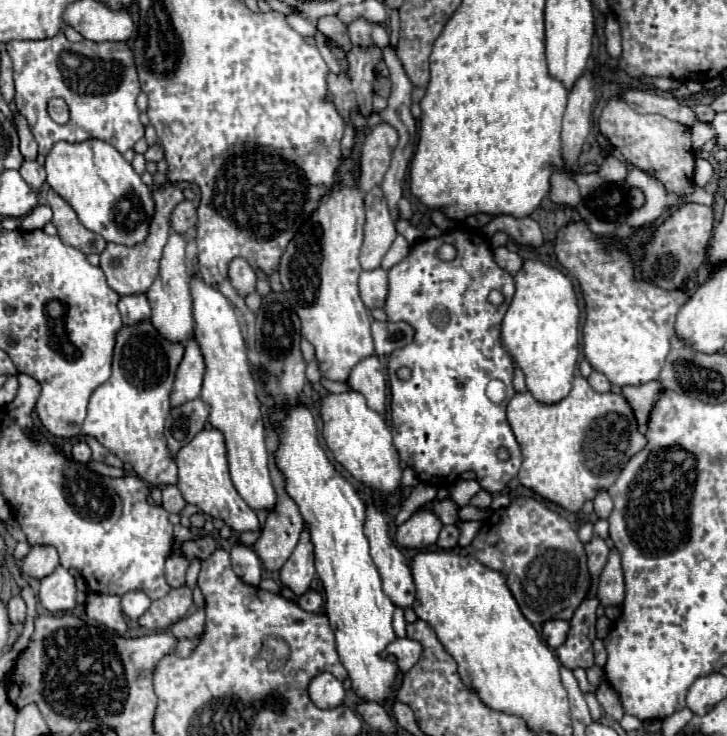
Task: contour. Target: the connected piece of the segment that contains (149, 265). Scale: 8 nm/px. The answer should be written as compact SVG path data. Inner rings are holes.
M165 184L163 188L159 188L159 190L153 192L153 200L155 200L155 218L151 222L151 230L149 230L147 242L143 242L139 246L133 246L133 248L119 246L119 244L107 244L107 248L101 254L101 270L107 276L107 284L117 294L121 294L121 296L123 294L141 294L141 292L149 290L151 282L155 280L155 276L159 272L161 252L163 252L163 246L165 246L167 236L171 232L169 216L175 210L175 206L185 200L185 196L183 196L183 192L178 188Z

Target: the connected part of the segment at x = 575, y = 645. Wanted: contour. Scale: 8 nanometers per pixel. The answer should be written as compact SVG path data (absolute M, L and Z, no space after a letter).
M587 596L579 610L575 610L573 618L571 618L571 630L567 640L563 642L563 646L559 646L557 658L561 660L563 666L575 670L575 668L591 668L593 662L593 640L595 640L595 612L599 606L599 598L597 596Z

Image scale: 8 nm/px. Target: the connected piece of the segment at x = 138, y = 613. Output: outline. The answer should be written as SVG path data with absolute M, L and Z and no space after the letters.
M127 592L123 594L121 600L121 608L123 614L129 618L141 618L151 606L151 598L145 592Z

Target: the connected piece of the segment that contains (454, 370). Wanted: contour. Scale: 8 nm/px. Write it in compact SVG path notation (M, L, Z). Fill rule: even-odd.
M463 228L447 230L445 234L441 234L441 236L437 236L437 238L417 240L417 242L411 246L409 254L407 254L399 264L395 264L395 266L389 270L389 294L387 294L387 304L385 304L387 318L389 318L389 322L407 322L407 324L411 324L411 328L415 330L413 342L407 344L407 346L403 346L403 348L397 348L397 350L389 356L391 422L393 422L393 424L391 424L391 434L393 434L393 444L395 444L397 452L399 452L401 468L403 468L403 470L405 470L405 468L413 468L415 474L417 474L419 478L431 478L431 476L459 476L459 474L471 470L471 472L477 474L477 482L481 484L481 488L487 490L487 492L491 492L491 494L503 492L505 486L509 484L509 480L517 476L517 472L519 472L519 468L521 468L521 450L519 450L519 444L517 444L517 440L515 440L515 436L513 436L513 432L511 432L511 428L509 428L509 424L507 424L507 418L505 418L505 406L507 406L507 402L511 400L511 396L515 394L515 390L513 390L513 360L511 360L511 356L507 354L507 350L503 348L503 342L501 342L501 322L503 322L503 316L505 316L509 304L511 304L513 294L515 294L513 276L511 276L507 270L503 270L503 268L499 268L499 266L495 264L493 252L491 252L489 244L487 244L481 236L477 236L477 234L469 232L469 230L463 230ZM443 244L453 244L453 246L457 248L457 256L455 256L451 262L443 262L443 260L437 256L437 250L439 250ZM491 290L503 292L505 302L503 302L501 306L493 306L493 304L487 302L487 296L489 296ZM399 366L409 366L409 368L411 368L411 380L407 380L407 382L397 380L395 370L397 370ZM495 378L501 380L501 382L505 382L505 386L507 386L507 396L505 396L505 400L503 400L501 404L491 402L491 400L487 398L487 394L485 394L487 384L489 384L491 380L495 380ZM459 382L463 384L463 388L457 388ZM499 448L507 448L507 452L509 452L509 458L507 458L507 460L501 460L501 458L497 456Z

